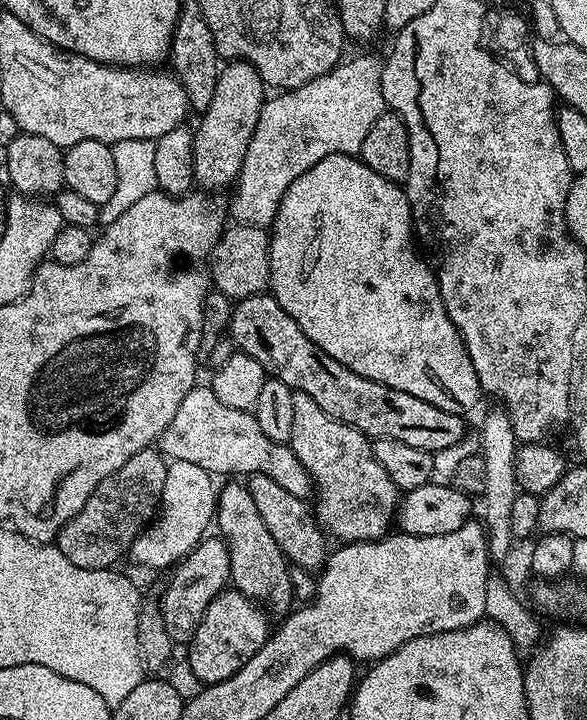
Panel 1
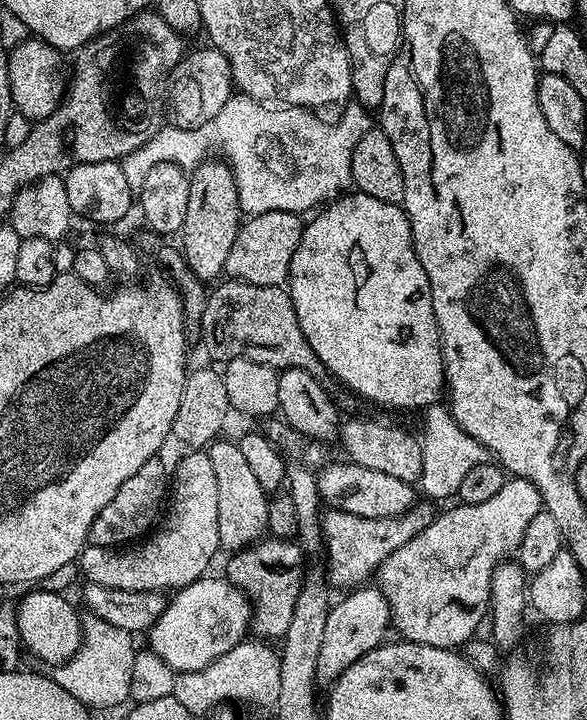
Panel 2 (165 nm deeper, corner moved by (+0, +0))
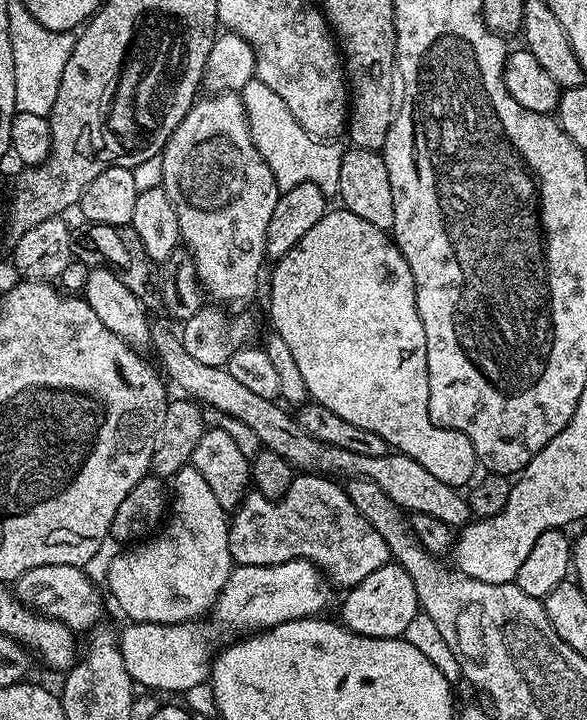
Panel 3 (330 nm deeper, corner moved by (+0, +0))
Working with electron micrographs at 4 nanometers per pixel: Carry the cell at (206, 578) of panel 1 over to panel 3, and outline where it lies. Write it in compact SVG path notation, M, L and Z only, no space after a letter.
M79 564L34 566L34 570L26 570L26 574L14 581L14 591L27 608L33 608L41 616L54 618L80 634L83 633L83 628L90 630L99 625L104 616L105 597L102 592L100 597L99 590L92 585L91 578L84 571Z

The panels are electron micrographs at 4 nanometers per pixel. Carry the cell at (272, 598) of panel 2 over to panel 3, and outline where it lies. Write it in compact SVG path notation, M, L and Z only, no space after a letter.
M296 474L293 475L289 489L280 499L272 501L260 492L249 491L230 516L228 545L233 561L246 566L270 566L306 559L315 564L337 589L340 587L340 590L352 588L362 582L366 574L374 574L378 566L389 563L385 539L374 530L374 526L359 512L357 506L354 506L345 489L335 483L339 484L324 474Z

